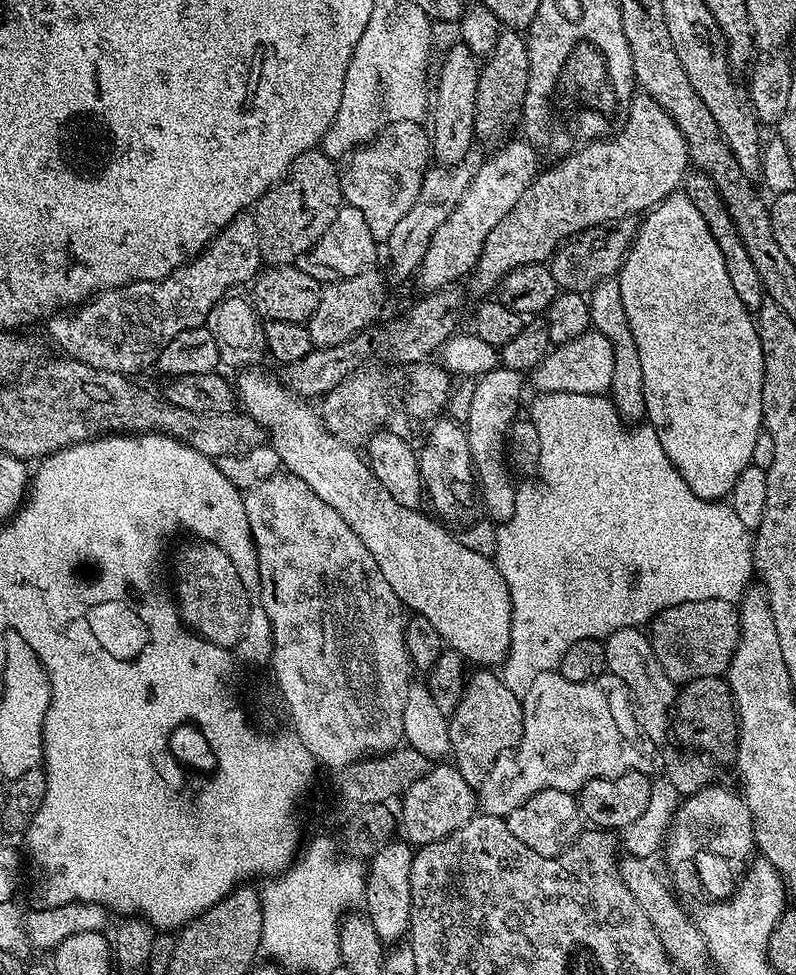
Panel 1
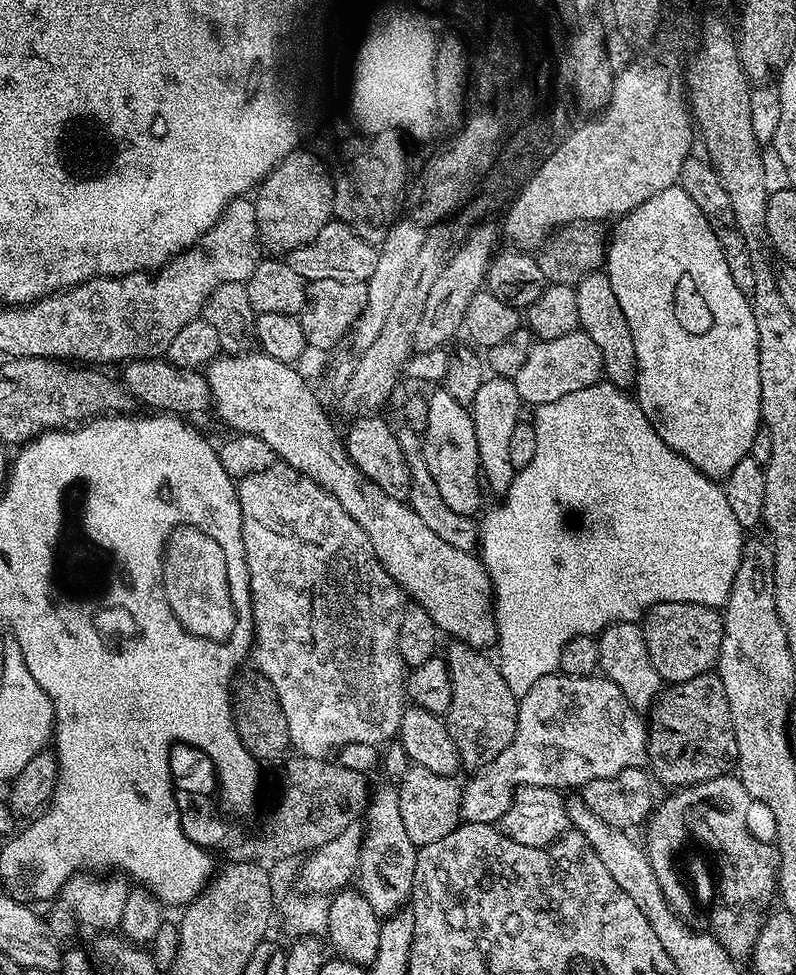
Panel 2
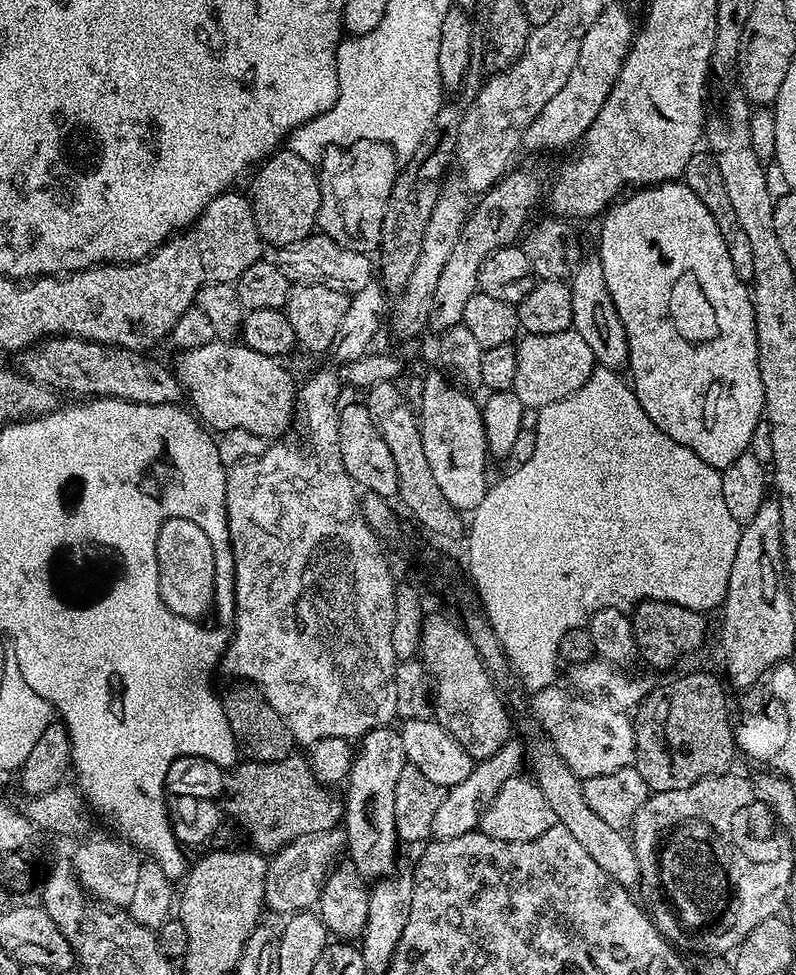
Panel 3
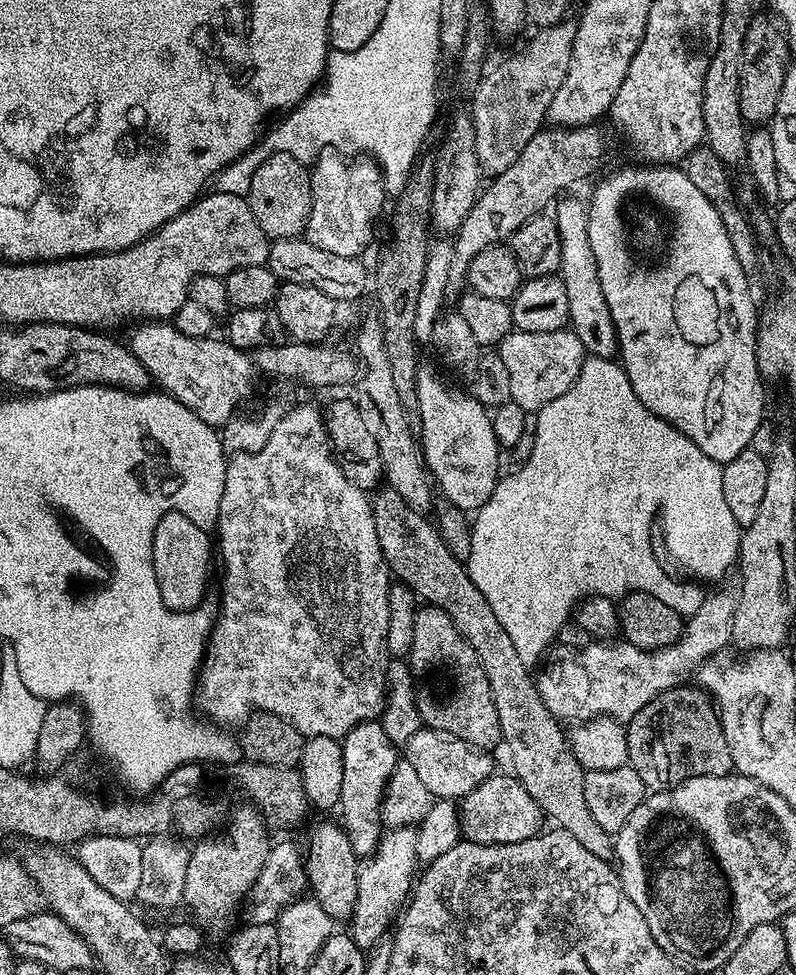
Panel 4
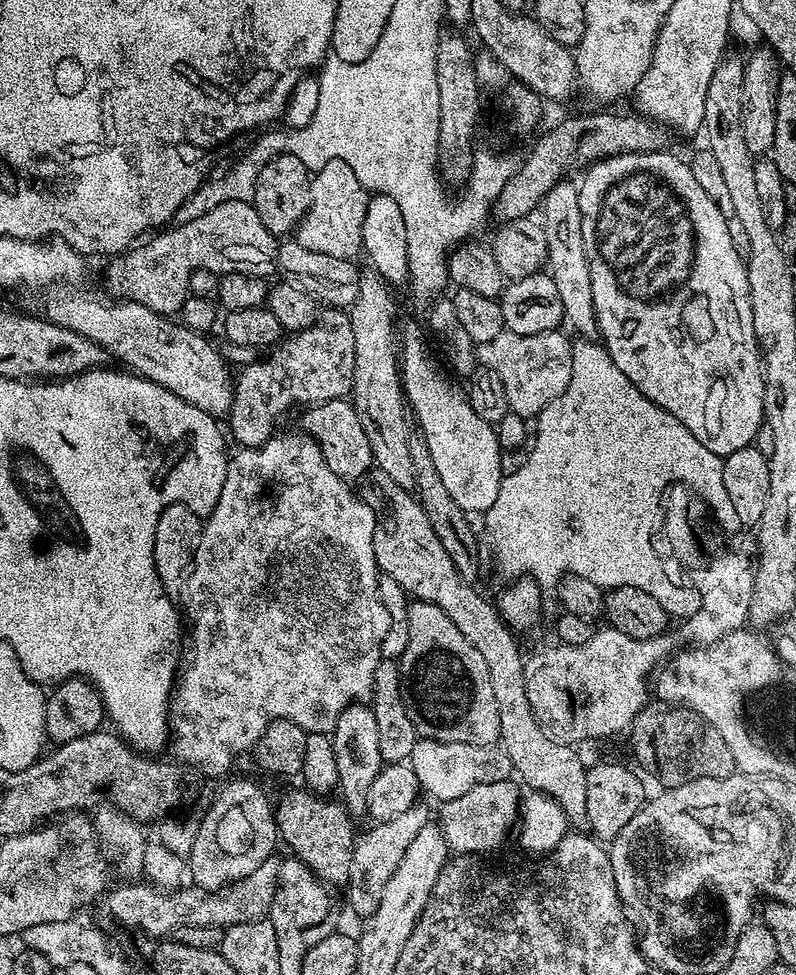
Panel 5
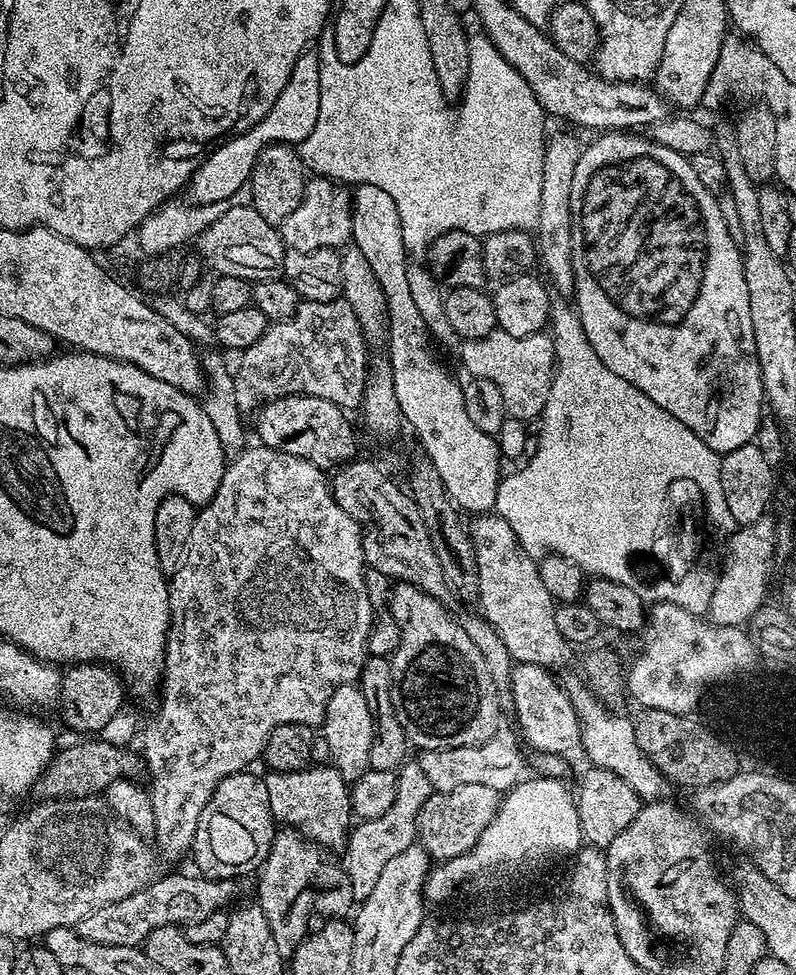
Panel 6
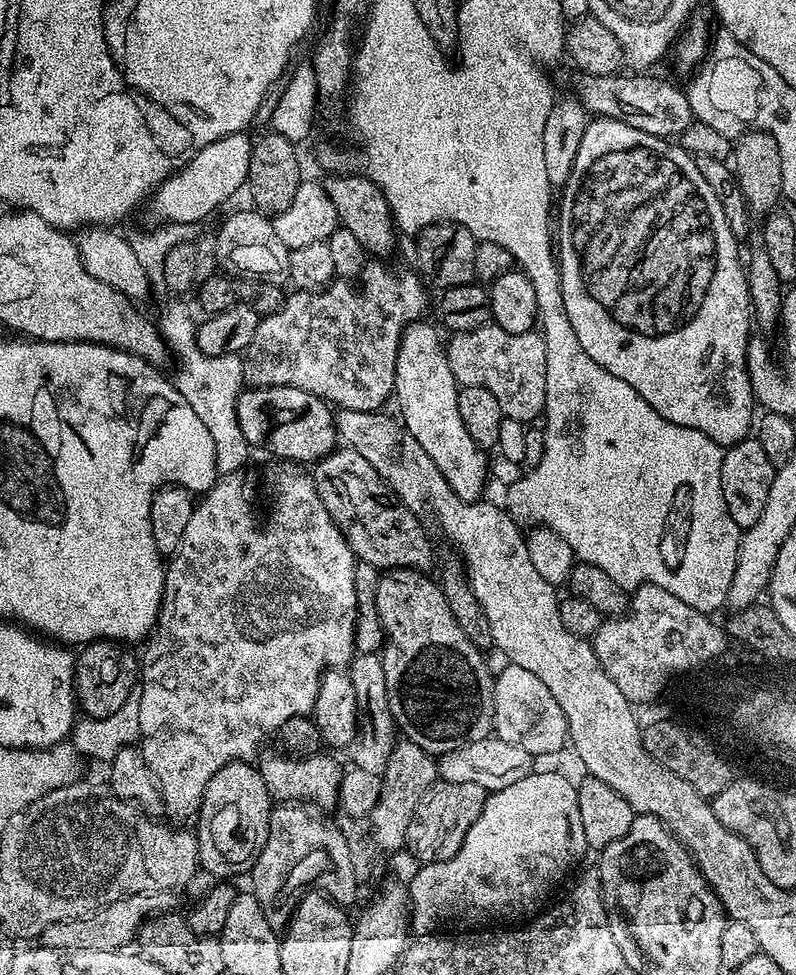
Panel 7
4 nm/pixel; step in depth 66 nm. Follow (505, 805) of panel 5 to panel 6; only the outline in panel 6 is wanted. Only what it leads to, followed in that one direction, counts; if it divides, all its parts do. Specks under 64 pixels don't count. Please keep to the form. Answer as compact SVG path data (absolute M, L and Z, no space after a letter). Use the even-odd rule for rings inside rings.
M458 786L449 792L433 791L422 806L418 825L418 840L433 861L443 862L465 856L478 842L482 830L490 826L494 814L500 808L502 796L490 786Z

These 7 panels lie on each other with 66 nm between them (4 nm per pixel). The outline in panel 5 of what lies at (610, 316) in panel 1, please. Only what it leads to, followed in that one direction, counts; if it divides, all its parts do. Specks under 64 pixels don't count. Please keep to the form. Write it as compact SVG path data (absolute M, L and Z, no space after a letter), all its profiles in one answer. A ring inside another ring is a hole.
M568 178L560 179L544 195L542 223L548 247L546 271L552 277L554 286L558 286L567 327L572 327L577 337L592 338L597 335L597 331L594 298L590 294L590 266L582 242L582 210L578 210L578 187L570 181Z

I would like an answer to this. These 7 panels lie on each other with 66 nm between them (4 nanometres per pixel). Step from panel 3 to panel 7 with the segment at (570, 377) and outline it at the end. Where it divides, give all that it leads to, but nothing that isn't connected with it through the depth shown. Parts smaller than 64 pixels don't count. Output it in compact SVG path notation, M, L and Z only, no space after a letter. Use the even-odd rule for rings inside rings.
M491 322L469 332L457 332L446 344L450 369L460 386L482 386L498 398L498 406L509 420L532 420L541 415L546 402L546 346L544 337L533 330L526 334L510 334Z

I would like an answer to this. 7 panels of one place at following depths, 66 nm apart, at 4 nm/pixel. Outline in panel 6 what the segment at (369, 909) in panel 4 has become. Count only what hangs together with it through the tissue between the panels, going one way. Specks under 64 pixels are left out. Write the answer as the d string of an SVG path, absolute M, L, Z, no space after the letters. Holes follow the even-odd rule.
M405 763L399 769L396 777L396 793L390 810L386 810L386 814L382 814L378 818L359 821L349 831L348 843L342 849L342 855L344 855L342 863L350 878L353 897L357 901L363 902L370 894L370 890L374 890L374 885L378 883L382 869L390 863L390 858L394 858L394 854L402 854L402 850L417 843L420 811L422 806L426 806L433 791L434 789L430 786L430 778L426 778L426 774L422 774L419 763Z

